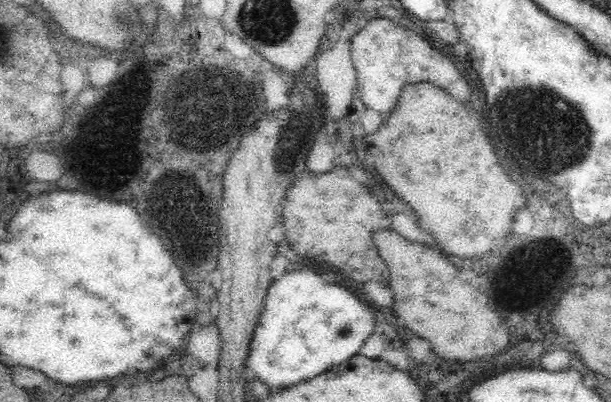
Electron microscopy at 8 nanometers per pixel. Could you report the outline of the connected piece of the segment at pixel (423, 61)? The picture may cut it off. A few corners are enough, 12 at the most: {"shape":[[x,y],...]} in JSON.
{"shape":[[391,18],[351,37],[364,108],[387,114],[404,84],[455,100],[469,85],[447,56]]}

